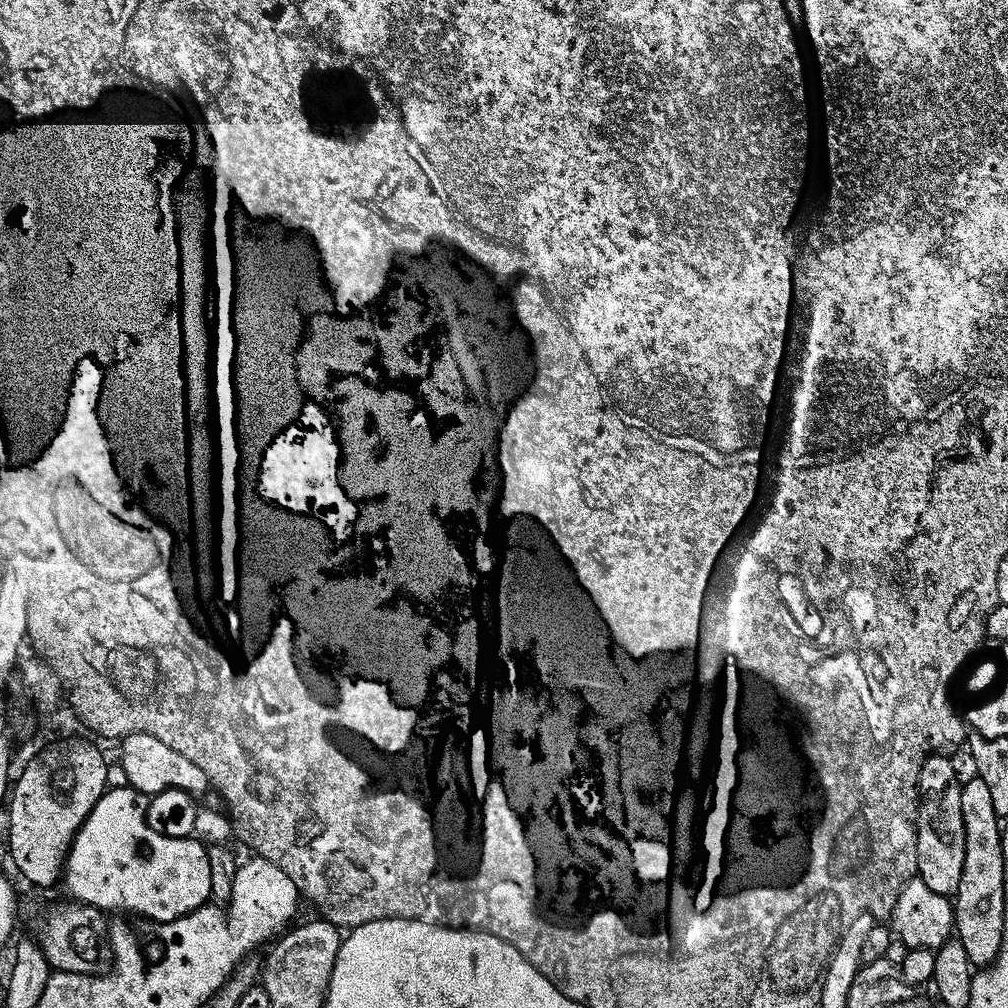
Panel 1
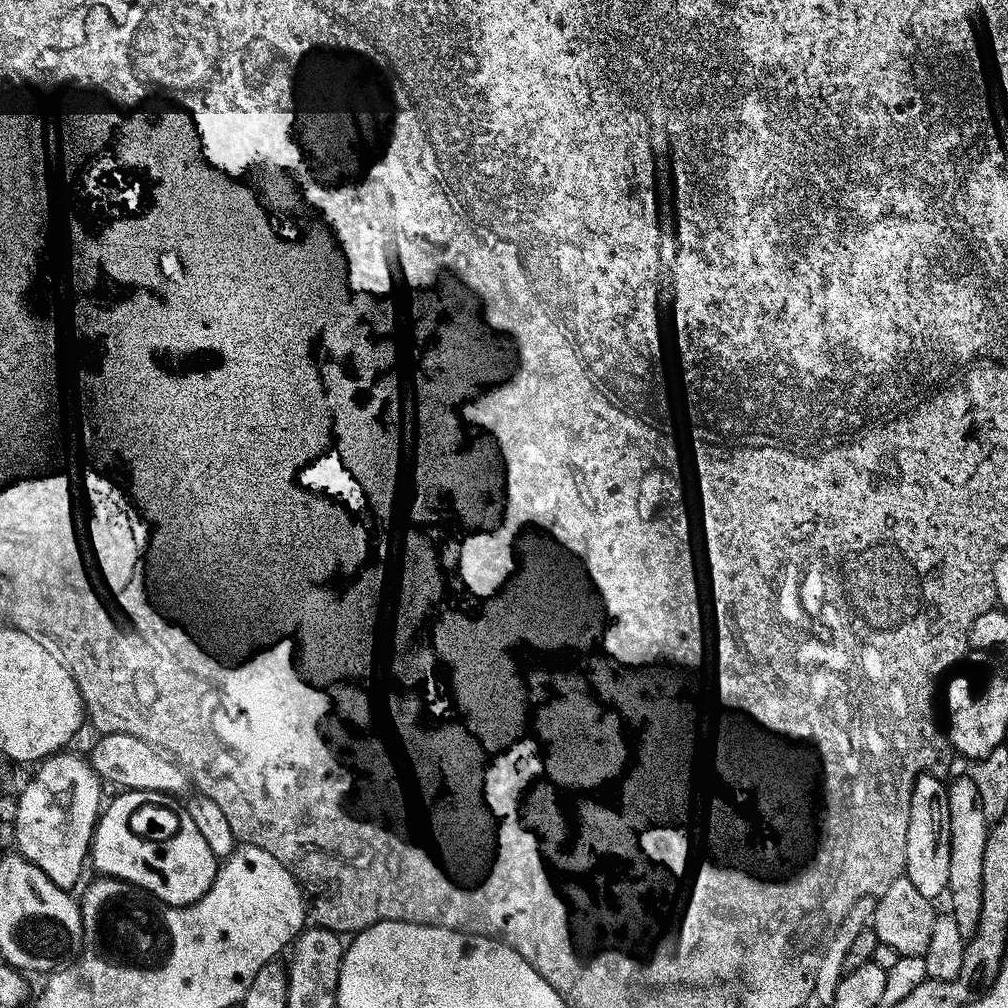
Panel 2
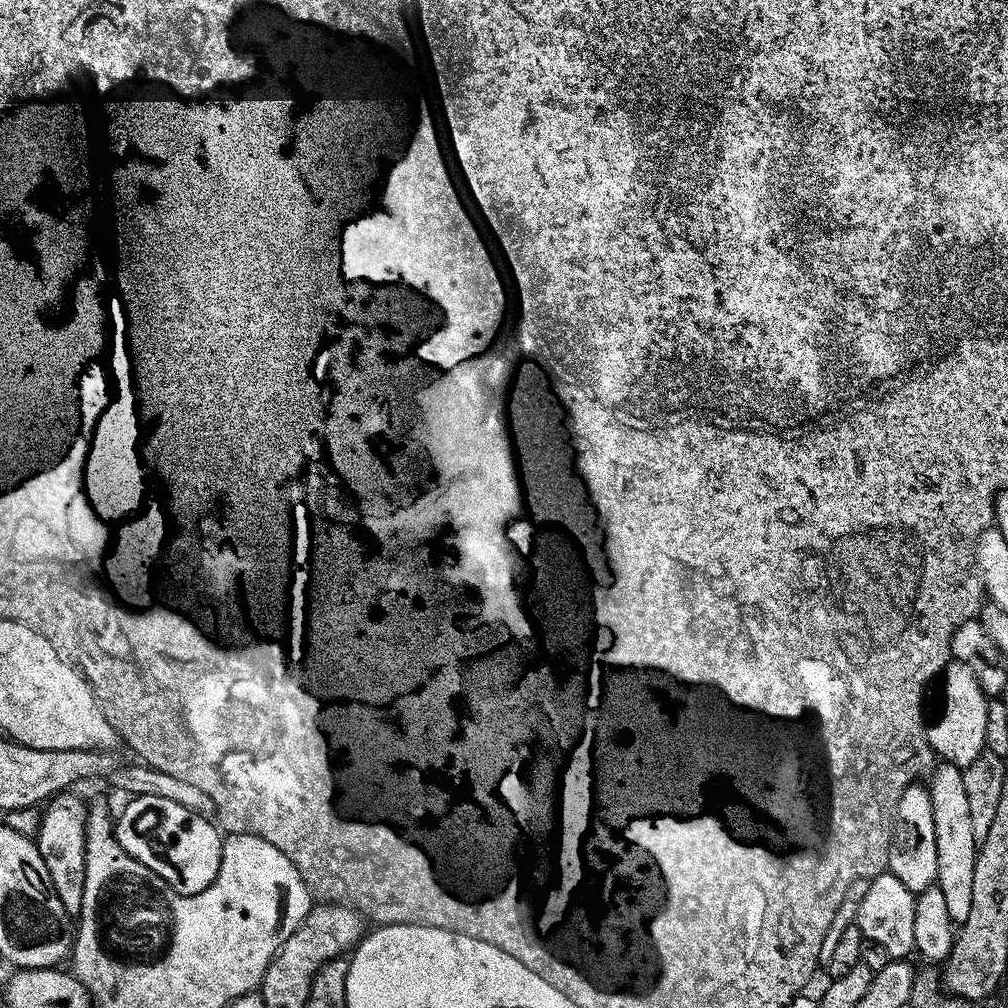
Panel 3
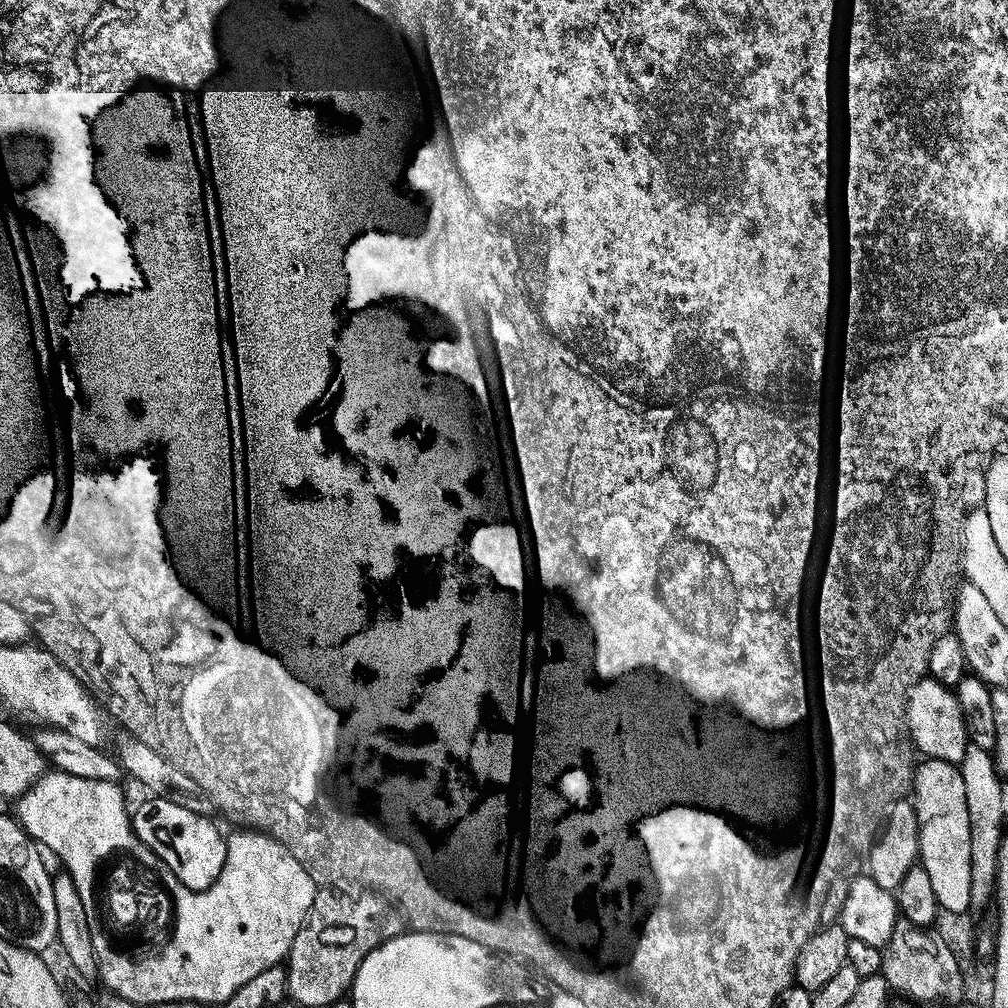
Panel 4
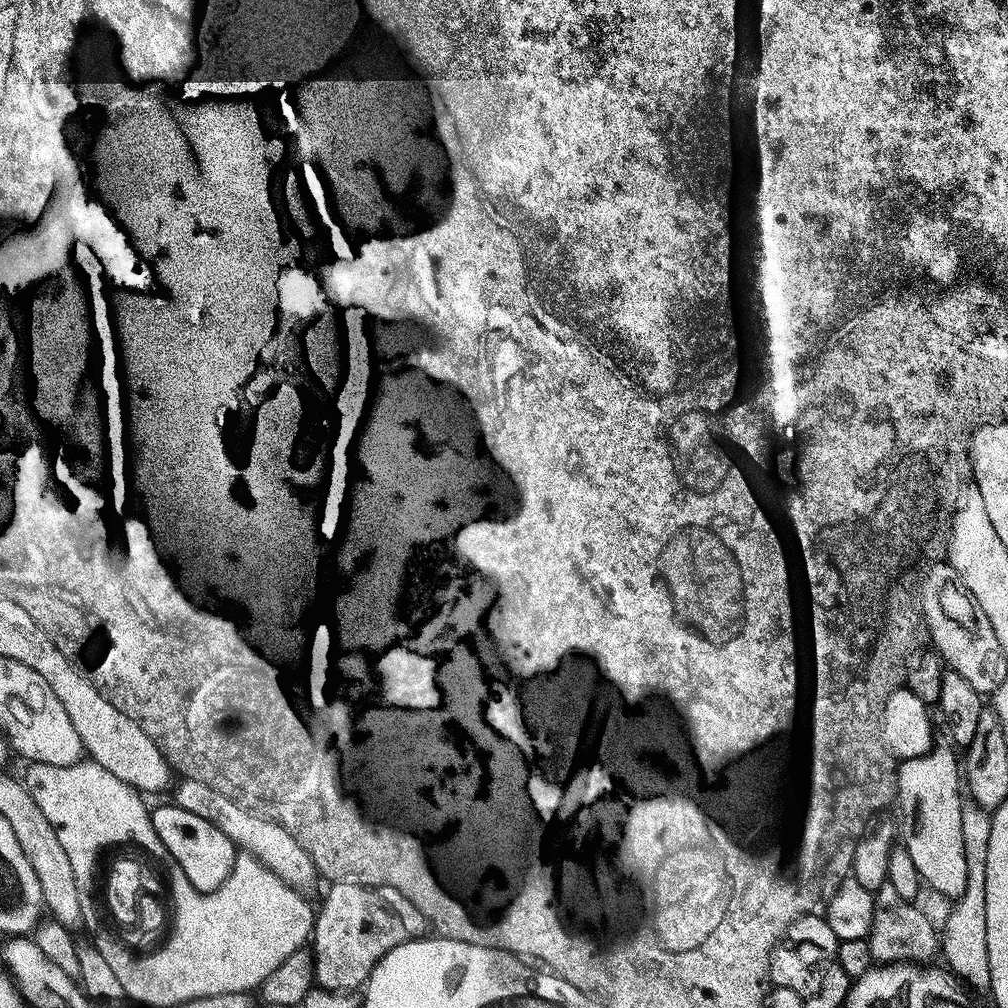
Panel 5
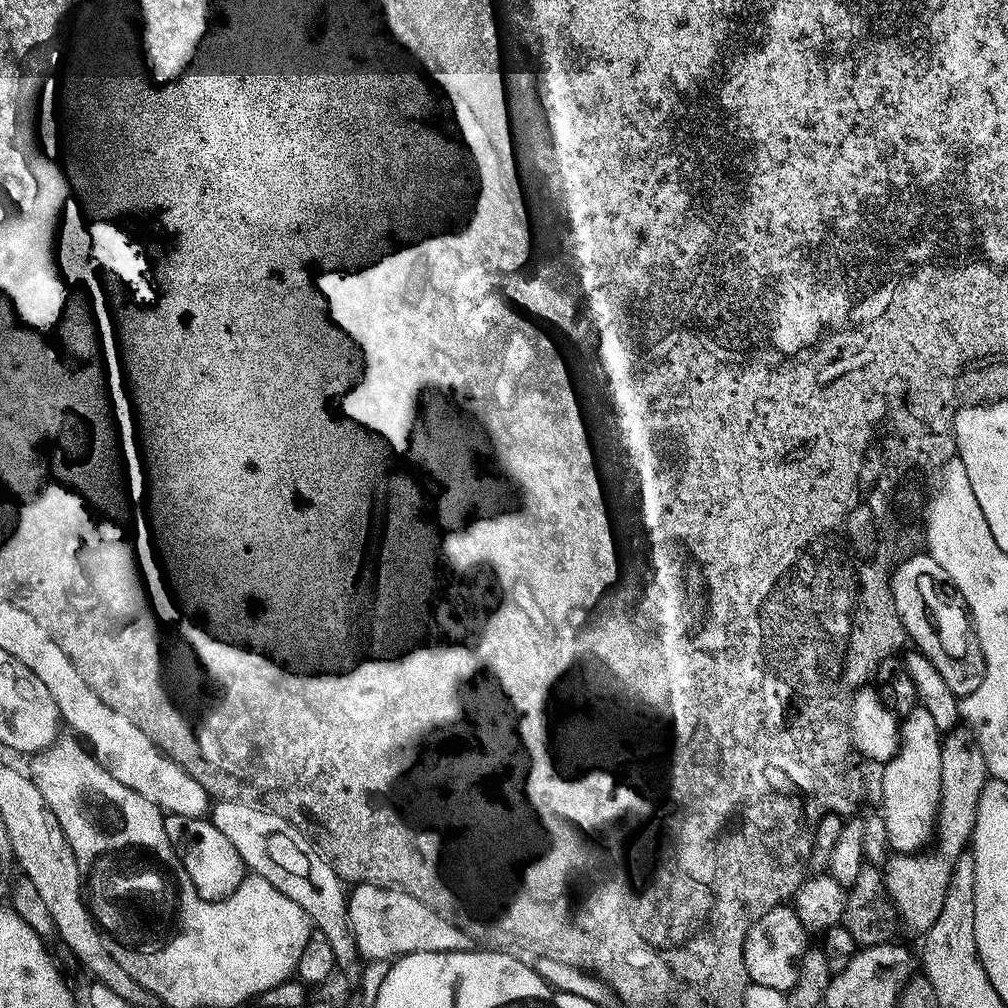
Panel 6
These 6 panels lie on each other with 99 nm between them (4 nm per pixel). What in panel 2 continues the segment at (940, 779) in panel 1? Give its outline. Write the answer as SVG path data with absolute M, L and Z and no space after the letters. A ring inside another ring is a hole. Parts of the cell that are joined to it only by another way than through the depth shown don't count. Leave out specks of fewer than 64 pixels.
M925 774L919 776L912 784L912 797L908 807L907 822L907 844L905 875L910 882L914 883L921 896L927 900L936 900L945 893L949 880L949 850L944 845L944 835L946 832L946 805L948 800L948 790L945 781L940 781L936 774Z

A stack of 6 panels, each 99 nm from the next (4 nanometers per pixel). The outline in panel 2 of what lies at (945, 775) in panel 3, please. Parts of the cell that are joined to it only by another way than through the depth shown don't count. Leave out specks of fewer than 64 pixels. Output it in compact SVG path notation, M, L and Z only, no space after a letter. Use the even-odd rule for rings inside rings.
M964 774L947 785L946 847L949 850L949 880L946 899L952 903L950 916L956 920L963 937L971 937L982 911L982 856L990 827L990 816L982 810L978 788L971 775Z

